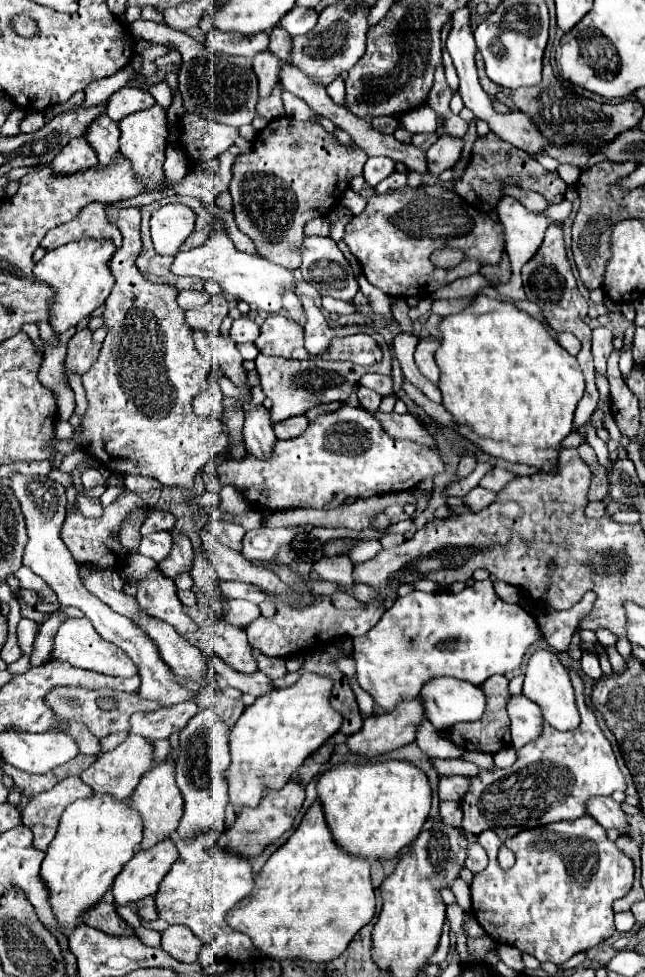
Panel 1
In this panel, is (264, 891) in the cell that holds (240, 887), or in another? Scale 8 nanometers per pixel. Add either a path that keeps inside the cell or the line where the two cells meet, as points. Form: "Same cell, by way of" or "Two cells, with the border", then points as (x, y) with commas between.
Two cells, with the border (255, 878), (255, 888), (251, 896), (235, 905), (226, 914), (225, 918), (230, 928), (244, 933), (251, 938), (261, 957)

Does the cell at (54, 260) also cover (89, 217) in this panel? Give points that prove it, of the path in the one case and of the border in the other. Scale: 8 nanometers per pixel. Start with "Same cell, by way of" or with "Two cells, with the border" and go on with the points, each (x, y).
Two cells, with the border (48, 251), (52, 251), (53, 249), (61, 247), (61, 245), (70, 243), (71, 241), (78, 241), (79, 239), (84, 238), (112, 239), (118, 248)

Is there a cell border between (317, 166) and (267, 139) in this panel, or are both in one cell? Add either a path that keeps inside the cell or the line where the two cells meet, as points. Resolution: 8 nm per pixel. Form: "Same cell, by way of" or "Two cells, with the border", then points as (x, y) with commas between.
Same cell, by way of (293, 154)

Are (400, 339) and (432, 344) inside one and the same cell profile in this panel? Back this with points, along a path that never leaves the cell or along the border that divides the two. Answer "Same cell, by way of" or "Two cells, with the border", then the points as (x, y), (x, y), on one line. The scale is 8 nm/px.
Two cells, with the border (419, 340), (414, 352), (416, 368), (418, 368), (430, 384), (438, 386)

